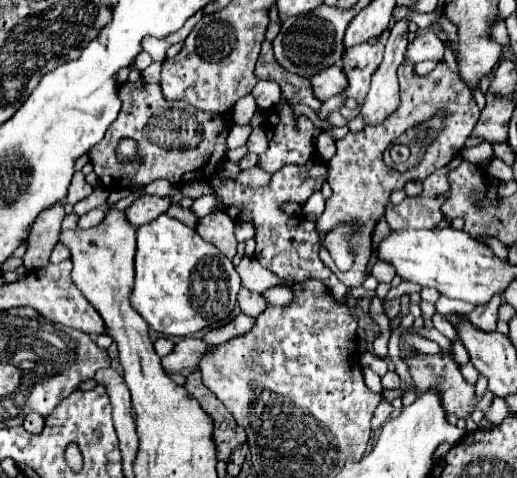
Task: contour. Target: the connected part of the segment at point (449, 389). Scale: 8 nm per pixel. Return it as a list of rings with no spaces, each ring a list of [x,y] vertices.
[[[411,352],[405,362],[407,362],[407,366],[409,366],[411,374],[413,374],[415,386],[417,386],[421,392],[425,392],[425,390],[437,390],[437,394],[441,396],[441,406],[445,408],[445,412],[447,412],[447,414],[455,414],[457,418],[467,418],[467,416],[471,416],[473,410],[485,412],[485,410],[491,406],[493,398],[495,398],[495,394],[487,390],[487,392],[483,394],[483,398],[477,402],[475,386],[467,384],[467,380],[465,380],[465,378],[461,376],[461,372],[459,372],[459,366],[455,364],[455,360],[453,360],[449,354],[423,356],[423,354],[419,354],[419,352]]]

